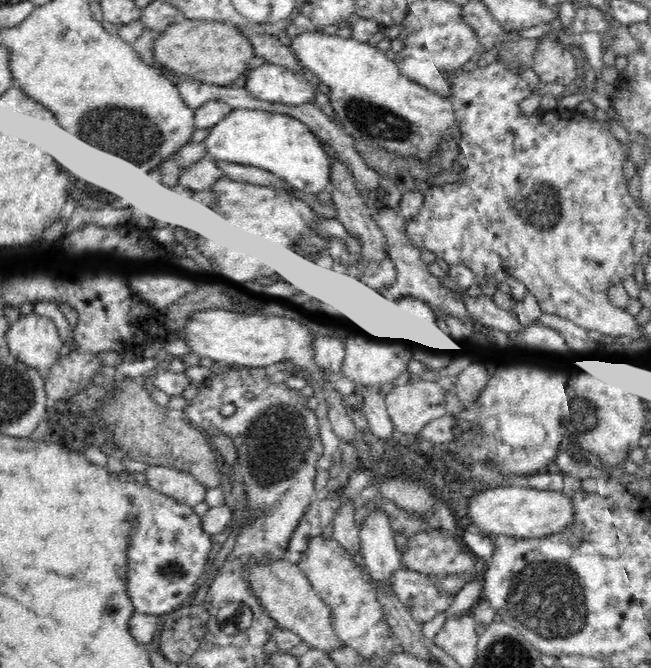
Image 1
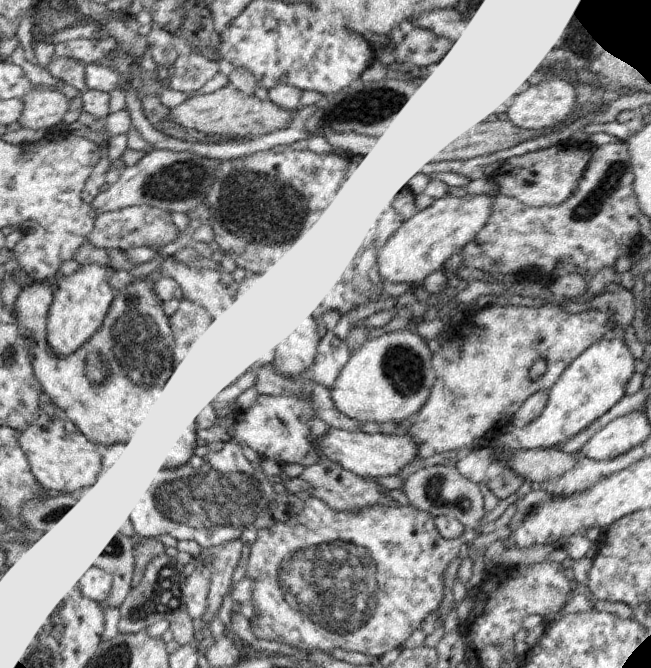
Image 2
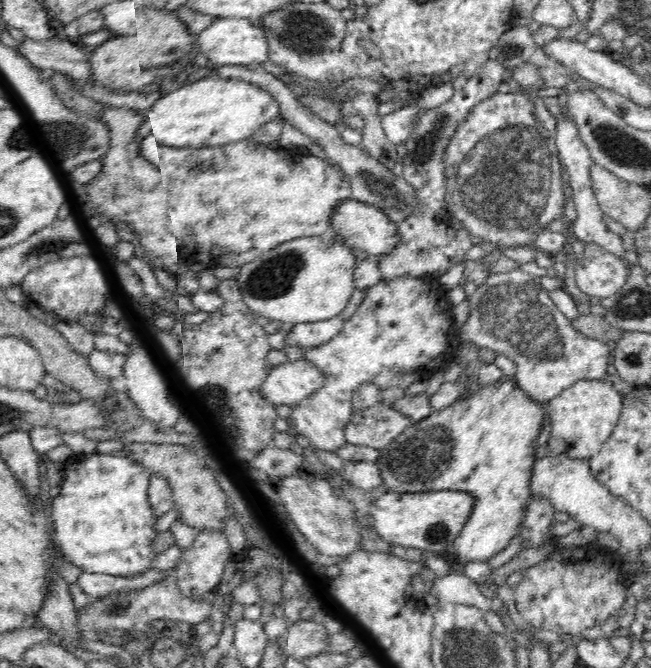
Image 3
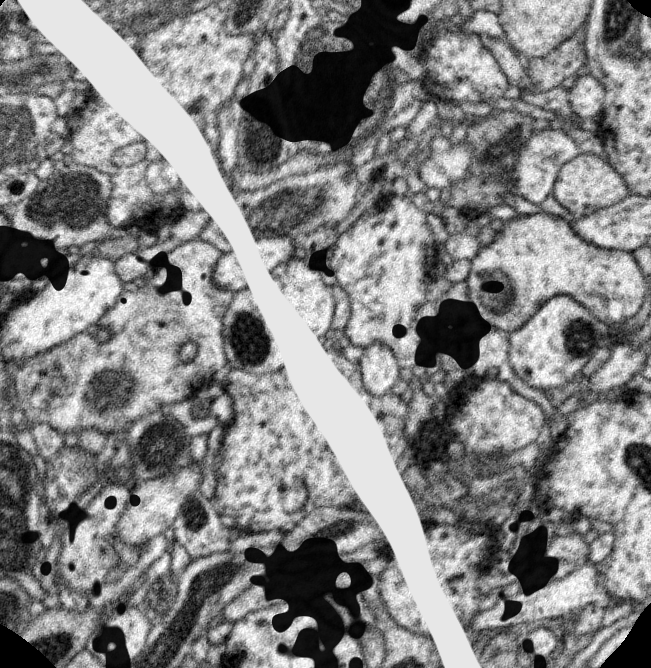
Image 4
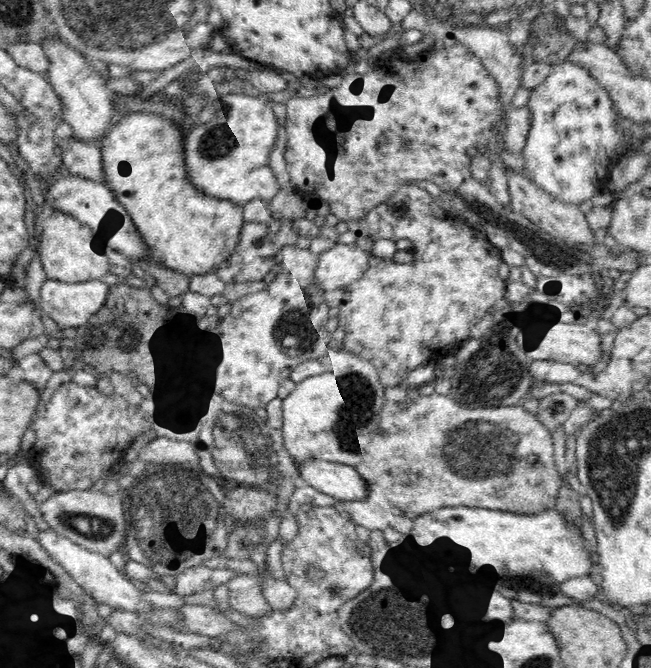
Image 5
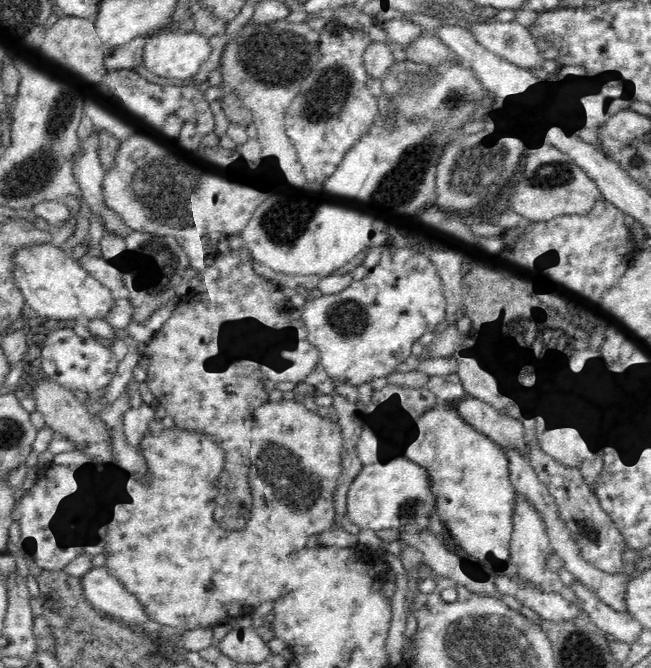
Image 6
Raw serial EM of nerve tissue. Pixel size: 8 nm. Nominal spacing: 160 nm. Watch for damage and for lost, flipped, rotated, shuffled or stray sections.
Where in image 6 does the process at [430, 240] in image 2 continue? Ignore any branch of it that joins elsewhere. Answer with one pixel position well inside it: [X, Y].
[55, 286]

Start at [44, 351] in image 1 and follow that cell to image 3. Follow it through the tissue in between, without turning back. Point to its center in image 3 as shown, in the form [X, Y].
[13, 364]

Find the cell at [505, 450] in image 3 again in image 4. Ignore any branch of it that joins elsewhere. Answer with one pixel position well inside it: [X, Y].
[534, 257]

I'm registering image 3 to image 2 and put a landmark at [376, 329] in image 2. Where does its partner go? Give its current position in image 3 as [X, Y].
[256, 317]

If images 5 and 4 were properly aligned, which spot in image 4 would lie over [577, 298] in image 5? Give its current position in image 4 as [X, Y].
[159, 578]

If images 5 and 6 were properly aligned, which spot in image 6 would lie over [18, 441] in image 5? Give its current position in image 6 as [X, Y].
[639, 272]

